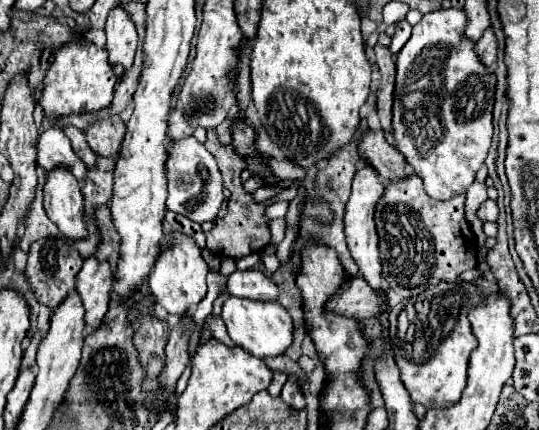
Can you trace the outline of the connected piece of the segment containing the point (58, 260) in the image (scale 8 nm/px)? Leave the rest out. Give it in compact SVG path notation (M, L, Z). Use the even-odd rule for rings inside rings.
M41 238L31 244L29 248L29 262L25 268L25 280L31 286L39 304L45 304L49 310L55 310L65 296L75 290L75 276L81 270L83 258L79 256L73 242L65 238Z

